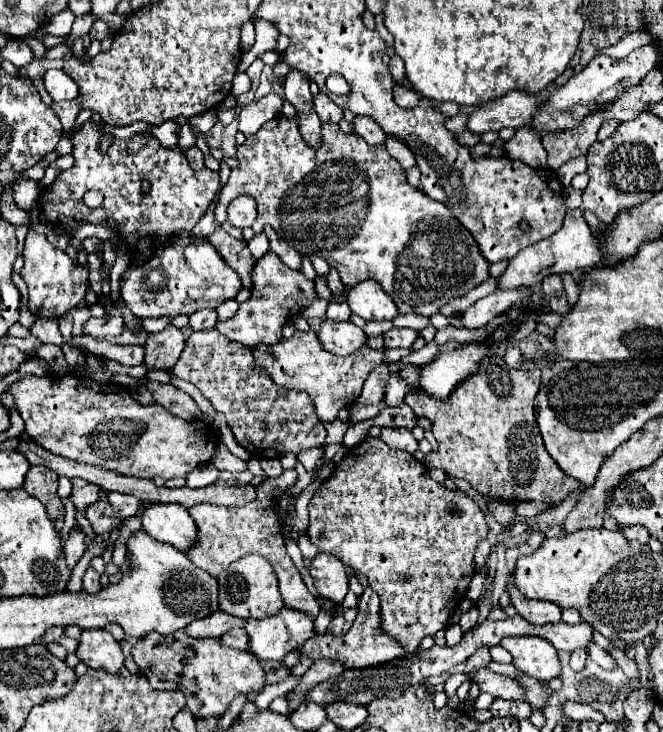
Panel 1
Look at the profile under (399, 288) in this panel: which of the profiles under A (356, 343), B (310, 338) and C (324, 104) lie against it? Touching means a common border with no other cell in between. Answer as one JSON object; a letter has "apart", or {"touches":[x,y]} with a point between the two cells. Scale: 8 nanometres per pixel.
{"A":"apart","B":"apart","C":{"touches":[330,122]}}

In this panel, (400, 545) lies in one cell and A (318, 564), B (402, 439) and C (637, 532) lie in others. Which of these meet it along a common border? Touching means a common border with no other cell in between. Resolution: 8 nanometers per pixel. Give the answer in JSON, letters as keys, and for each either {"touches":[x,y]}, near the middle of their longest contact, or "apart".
{"A":{"touches":[334,556]},"B":{"touches":[394,448]},"C":"apart"}

